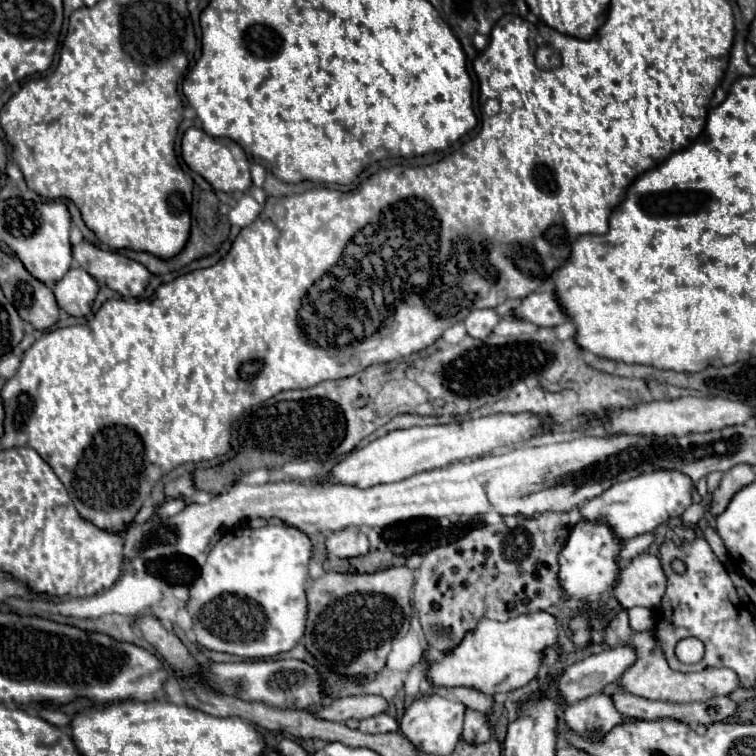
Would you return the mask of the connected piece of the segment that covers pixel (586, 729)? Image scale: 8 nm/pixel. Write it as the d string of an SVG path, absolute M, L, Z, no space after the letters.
M603 692L567 706L563 720L573 732L591 742L601 742L605 734L625 722L623 714L617 712L613 704L613 698Z

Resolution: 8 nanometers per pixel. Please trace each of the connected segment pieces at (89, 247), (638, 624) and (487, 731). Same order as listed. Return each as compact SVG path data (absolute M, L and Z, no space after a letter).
M89 242L75 246L73 258L99 284L119 292L125 300L139 298L151 278L151 272L143 264L137 264L135 260L129 260L117 252L101 250Z
M631 608L629 610L629 624L631 628L637 628L637 632L653 628L653 612L649 608Z
M467 710L465 714L465 726L463 726L463 738L473 742L473 744L483 744L485 740L491 738L491 724L483 712L477 710Z

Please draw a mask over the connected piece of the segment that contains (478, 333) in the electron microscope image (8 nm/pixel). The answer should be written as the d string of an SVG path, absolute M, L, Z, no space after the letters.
M473 310L465 320L465 328L467 328L467 334L473 336L473 338L479 338L479 340L485 340L493 328L497 326L501 318L497 316L495 310Z

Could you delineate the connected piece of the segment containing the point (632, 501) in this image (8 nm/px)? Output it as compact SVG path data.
M653 470L629 478L613 488L605 490L601 496L583 504L581 516L587 520L605 520L615 532L617 538L629 540L633 536L653 532L657 526L667 524L671 518L679 518L693 504L693 482L687 474L679 470Z

